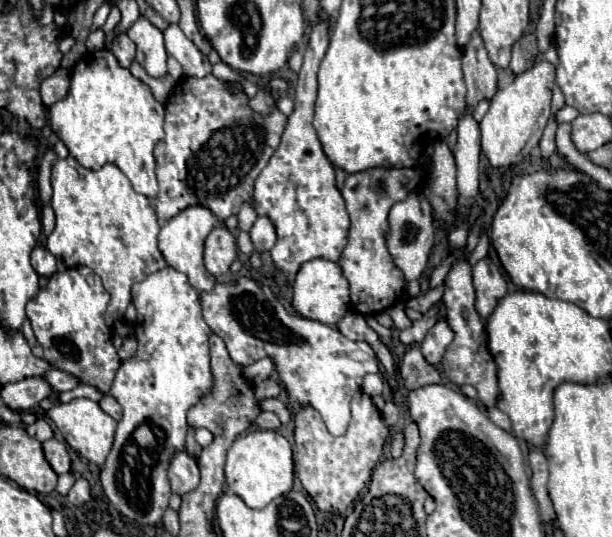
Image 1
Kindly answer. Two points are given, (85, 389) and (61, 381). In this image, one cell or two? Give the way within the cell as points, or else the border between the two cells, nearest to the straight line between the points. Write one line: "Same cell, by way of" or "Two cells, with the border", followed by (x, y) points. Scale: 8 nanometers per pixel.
Two cells, with the border (56, 395), (61, 392), (74, 390), (77, 386), (79, 386), (79, 384), (82, 383)

